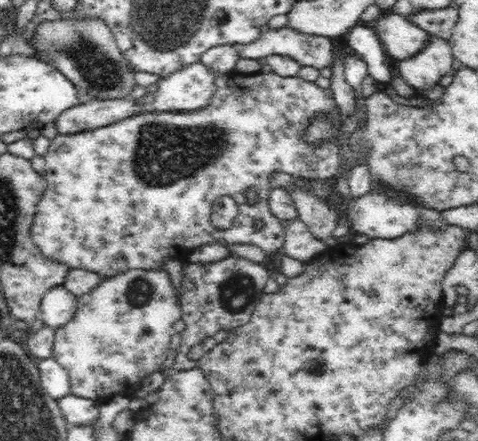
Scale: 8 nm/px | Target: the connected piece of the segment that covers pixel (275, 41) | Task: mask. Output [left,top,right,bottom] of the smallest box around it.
[235,27,334,68]

